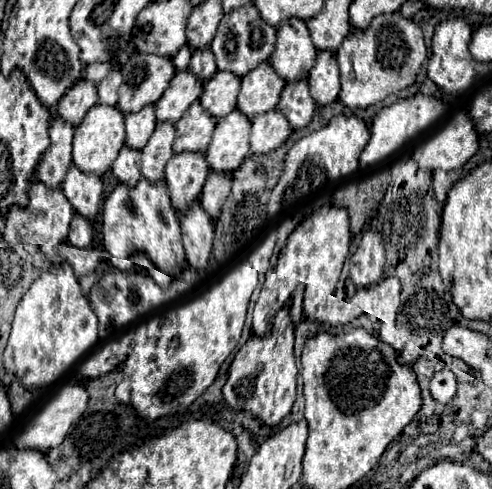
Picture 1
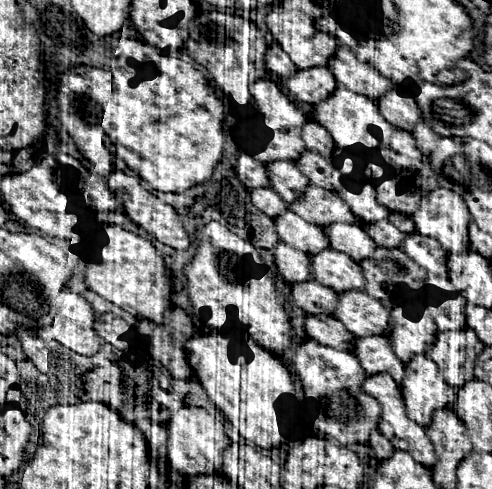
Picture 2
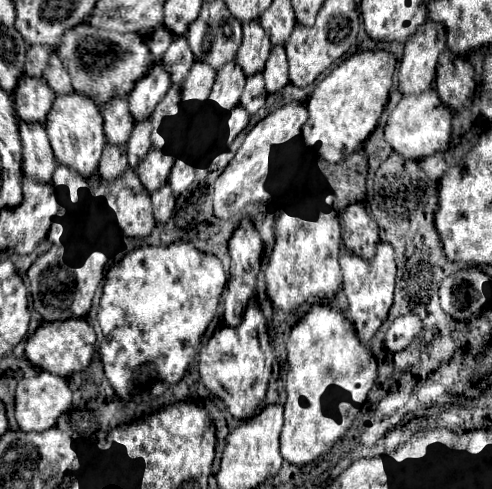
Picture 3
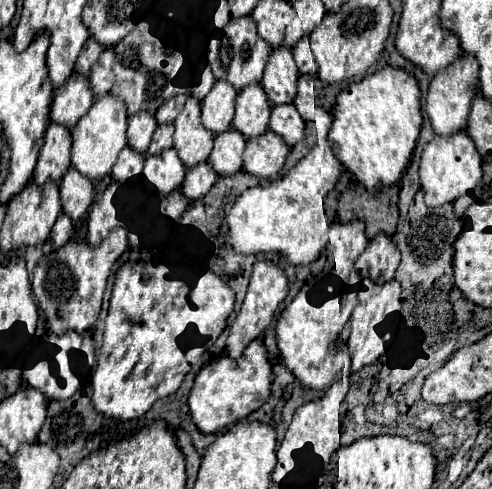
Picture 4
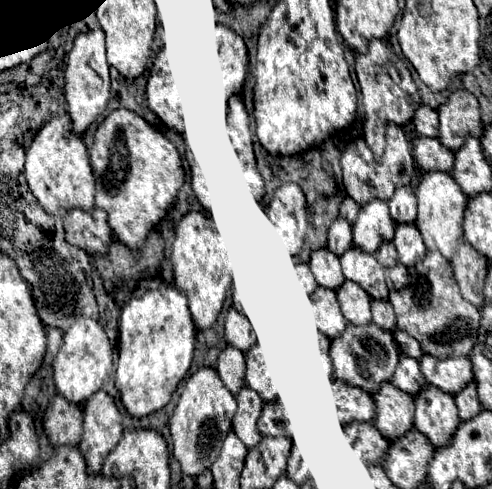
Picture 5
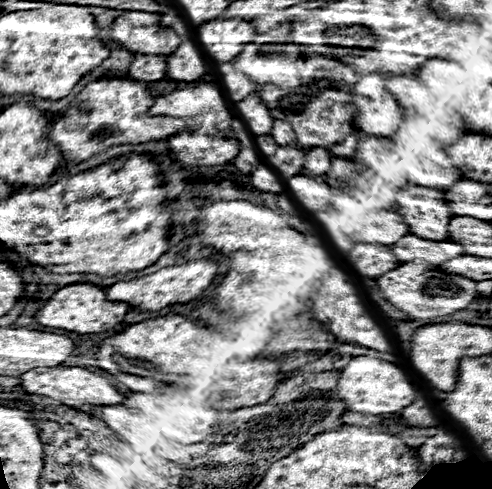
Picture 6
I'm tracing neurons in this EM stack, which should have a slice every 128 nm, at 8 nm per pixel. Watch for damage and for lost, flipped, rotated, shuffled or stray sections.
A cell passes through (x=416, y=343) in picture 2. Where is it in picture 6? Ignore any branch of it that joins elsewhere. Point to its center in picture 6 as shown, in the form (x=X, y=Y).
(x=425, y=212)

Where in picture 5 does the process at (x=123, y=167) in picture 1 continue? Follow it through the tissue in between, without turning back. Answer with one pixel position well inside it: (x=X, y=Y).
(x=402, y=205)

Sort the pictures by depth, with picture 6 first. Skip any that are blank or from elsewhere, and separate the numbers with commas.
6, 5, 4, 3, 2, 1

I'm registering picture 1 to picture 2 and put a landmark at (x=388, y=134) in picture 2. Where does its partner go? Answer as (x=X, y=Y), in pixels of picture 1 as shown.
(x=98, y=112)

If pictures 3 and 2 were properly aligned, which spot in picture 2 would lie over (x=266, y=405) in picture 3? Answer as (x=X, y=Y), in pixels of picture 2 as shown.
(x=5, y=203)

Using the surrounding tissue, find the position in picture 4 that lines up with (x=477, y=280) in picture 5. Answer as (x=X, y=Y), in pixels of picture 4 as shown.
(x=97, y=72)

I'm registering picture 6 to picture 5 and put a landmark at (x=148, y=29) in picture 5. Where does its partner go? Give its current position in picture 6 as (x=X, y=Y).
(x=24, y=332)

